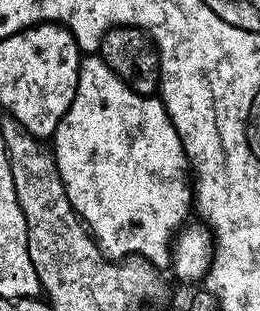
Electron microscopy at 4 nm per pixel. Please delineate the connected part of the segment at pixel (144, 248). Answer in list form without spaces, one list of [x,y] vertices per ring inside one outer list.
[[[99,55],[82,56],[77,94],[67,111],[67,115],[63,115],[59,127],[53,132],[51,152],[53,158],[57,161],[57,170],[65,184],[67,199],[72,203],[73,210],[81,216],[81,220],[85,222],[86,230],[93,234],[94,241],[96,241],[97,246],[101,248],[106,257],[110,259],[146,257],[152,265],[156,265],[162,271],[170,268],[174,234],[182,225],[186,224],[187,218],[190,216],[190,214],[188,215],[189,209],[191,213],[191,202],[194,200],[195,194],[191,188],[191,166],[189,160],[185,157],[183,143],[179,143],[179,135],[167,115],[160,96],[144,97],[139,95],[130,85],[123,83],[123,79],[119,79],[119,75],[115,75],[115,71],[111,71],[111,67],[107,67],[107,63]]]

